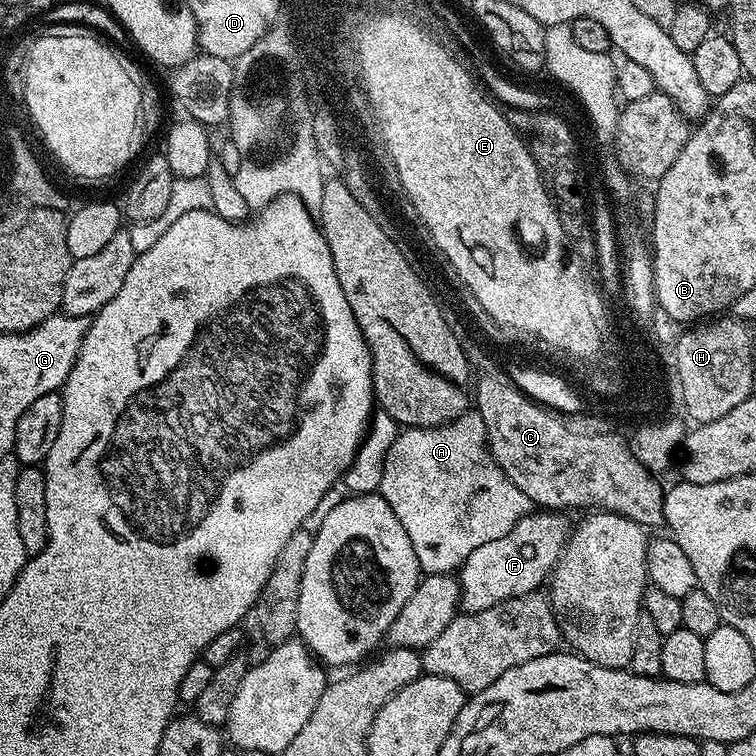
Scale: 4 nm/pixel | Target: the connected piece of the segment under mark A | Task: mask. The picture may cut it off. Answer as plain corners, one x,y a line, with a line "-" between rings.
469,410
458,419
443,424
440,428
416,428
416,546
414,554
418,554
421,573
430,576
455,573
460,565
466,562
466,558
470,558
470,554
474,554
474,550
478,550
478,546
484,545
485,542
494,542
494,538
502,538
506,534
510,534
510,530
514,530
517,522
533,511
533,508
532,500
526,498
526,494
522,494
522,490
518,490
518,486
514,486
514,482
510,482
510,478
506,478
506,474
492,459
492,453
488,450
486,422
482,422
479,412

